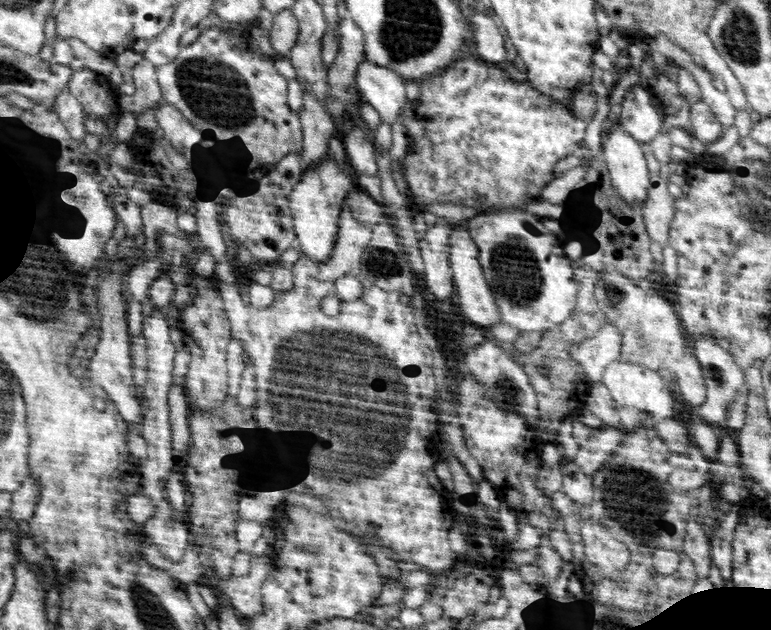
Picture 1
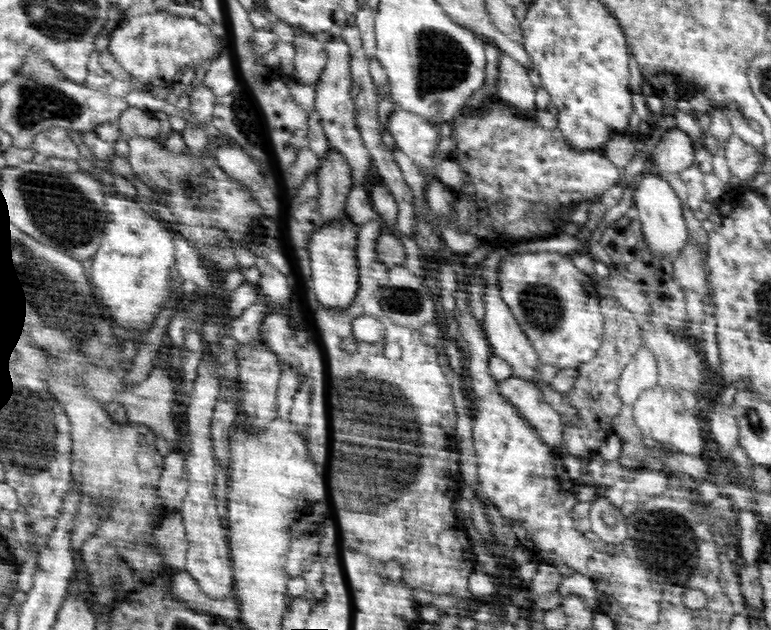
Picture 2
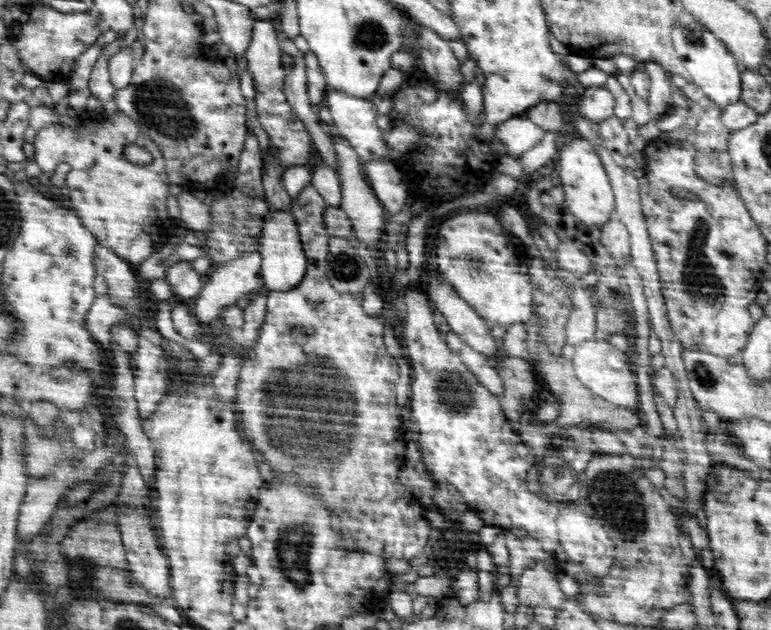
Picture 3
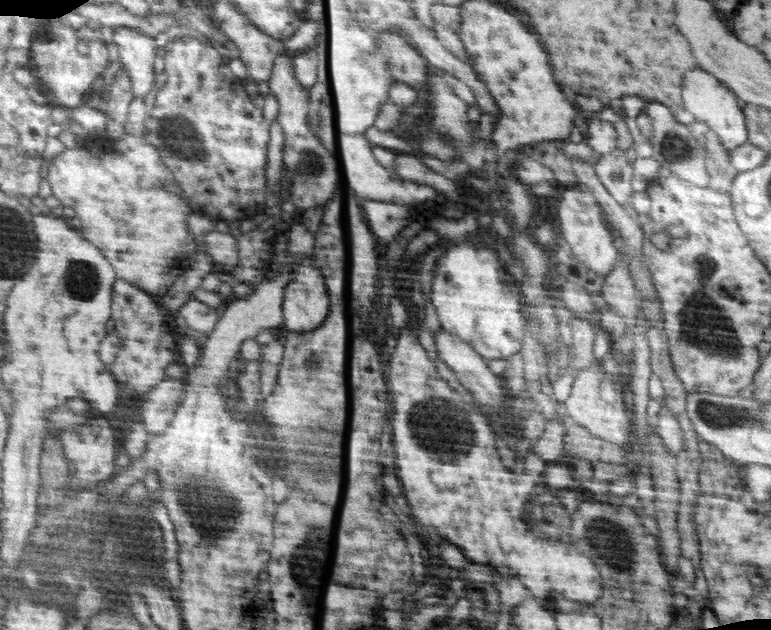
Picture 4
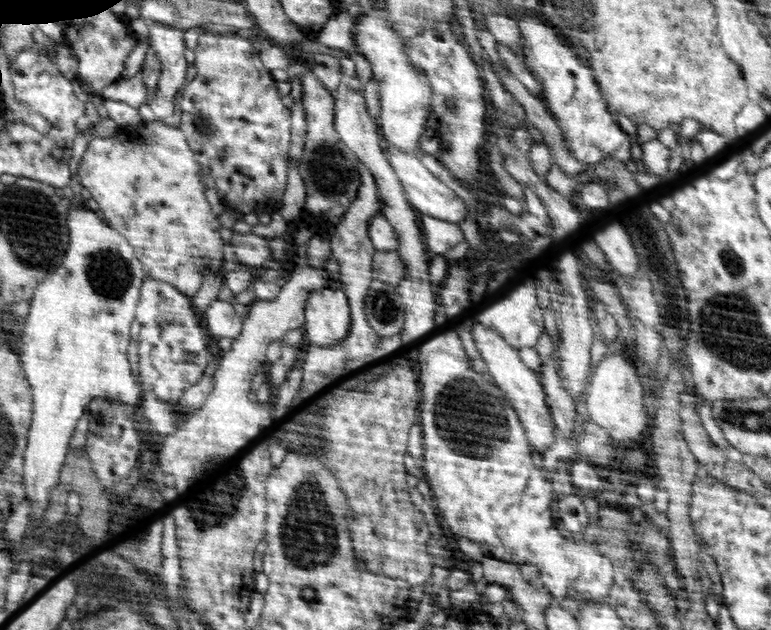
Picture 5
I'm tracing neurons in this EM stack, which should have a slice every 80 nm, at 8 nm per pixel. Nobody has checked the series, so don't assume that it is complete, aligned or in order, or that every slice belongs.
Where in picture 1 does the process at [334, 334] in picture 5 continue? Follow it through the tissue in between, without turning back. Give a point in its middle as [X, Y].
[315, 203]

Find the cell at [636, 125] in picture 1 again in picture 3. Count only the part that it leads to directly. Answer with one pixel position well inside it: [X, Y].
[597, 105]

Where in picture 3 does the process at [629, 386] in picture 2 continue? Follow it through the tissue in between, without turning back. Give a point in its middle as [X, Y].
[581, 327]

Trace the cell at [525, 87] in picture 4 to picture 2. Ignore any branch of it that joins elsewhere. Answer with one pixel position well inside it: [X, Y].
[579, 48]

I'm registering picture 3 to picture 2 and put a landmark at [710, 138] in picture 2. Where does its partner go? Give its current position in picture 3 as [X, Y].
[631, 93]

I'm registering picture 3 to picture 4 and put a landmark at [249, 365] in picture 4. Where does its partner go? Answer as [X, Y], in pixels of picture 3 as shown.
[236, 332]

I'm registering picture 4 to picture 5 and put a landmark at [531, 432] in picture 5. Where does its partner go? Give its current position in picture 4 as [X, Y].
[503, 435]

